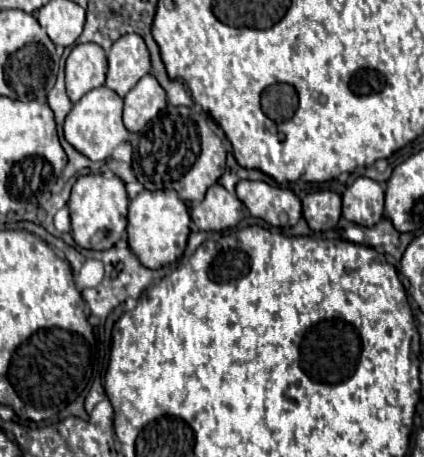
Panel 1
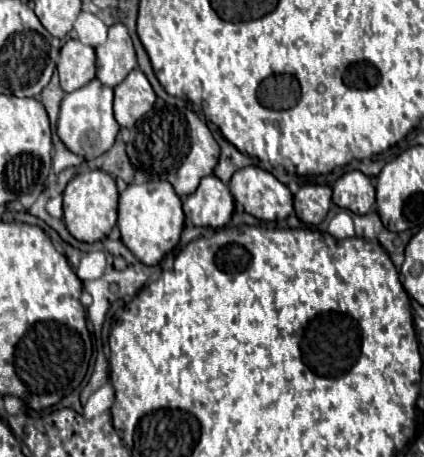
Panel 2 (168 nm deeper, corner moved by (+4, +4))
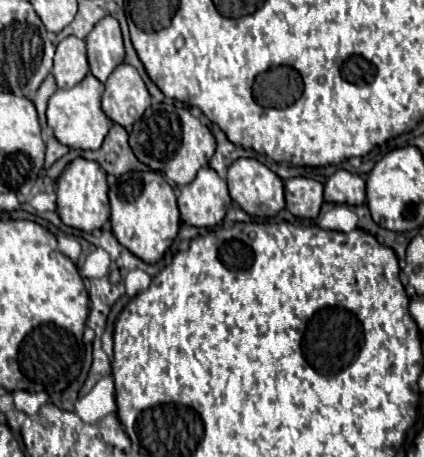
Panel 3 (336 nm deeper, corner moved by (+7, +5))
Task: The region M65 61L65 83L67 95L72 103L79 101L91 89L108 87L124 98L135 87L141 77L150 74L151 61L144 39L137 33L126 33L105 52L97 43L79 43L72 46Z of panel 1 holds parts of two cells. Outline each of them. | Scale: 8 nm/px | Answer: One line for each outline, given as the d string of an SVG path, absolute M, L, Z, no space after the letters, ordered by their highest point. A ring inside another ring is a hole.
M137 33L121 35L106 53L108 68L104 87L112 89L121 98L135 87L141 77L151 72L149 50Z
M97 43L74 44L66 60L66 93L72 103L79 101L91 89L104 86L108 68L107 53Z

